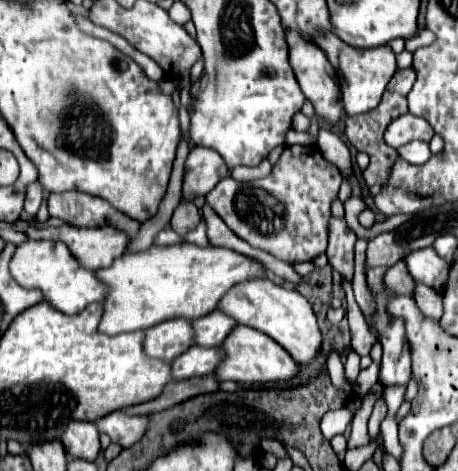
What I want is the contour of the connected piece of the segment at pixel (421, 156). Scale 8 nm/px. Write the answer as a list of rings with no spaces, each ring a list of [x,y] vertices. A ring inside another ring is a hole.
[[[408,143],[408,145],[400,147],[398,153],[402,159],[406,159],[412,165],[422,165],[432,157],[432,151],[426,143]]]

